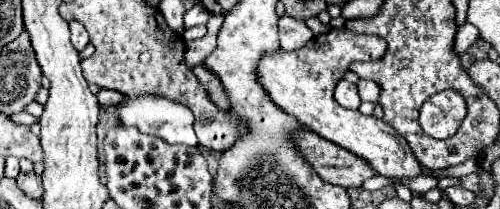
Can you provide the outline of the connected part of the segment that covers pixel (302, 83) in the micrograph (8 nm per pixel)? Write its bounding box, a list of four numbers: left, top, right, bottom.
[258,29,422,179]

